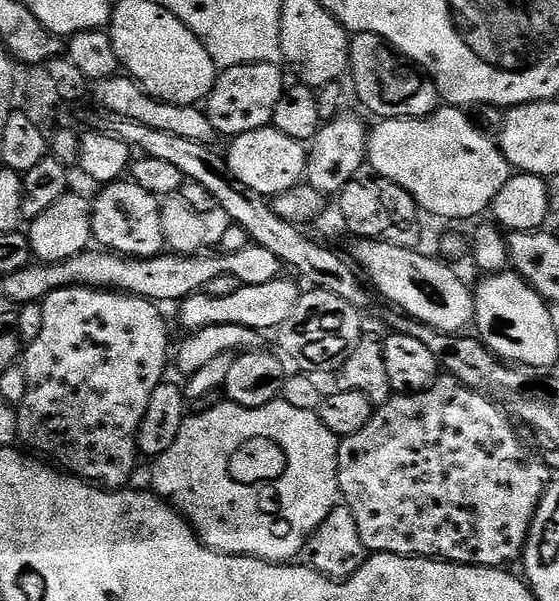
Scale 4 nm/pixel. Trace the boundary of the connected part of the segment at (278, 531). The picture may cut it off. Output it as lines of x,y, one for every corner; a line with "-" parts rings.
275,398
262,407
240,407
238,403
221,401
218,407
209,407
198,415
190,414
185,424
179,429
179,437
175,437
175,445
167,449
167,453
156,456
153,467
152,490
160,495
166,503
177,508
181,516
188,521
197,538
210,547
212,551
218,551
224,555
246,555
262,559
268,563
287,563
296,560
305,548
305,541
313,532
327,521
327,513
331,513
339,505
341,490
337,480
337,445
339,437
323,425
323,421
317,416
316,411
307,409
295,409
295,405
287,405
283,398

